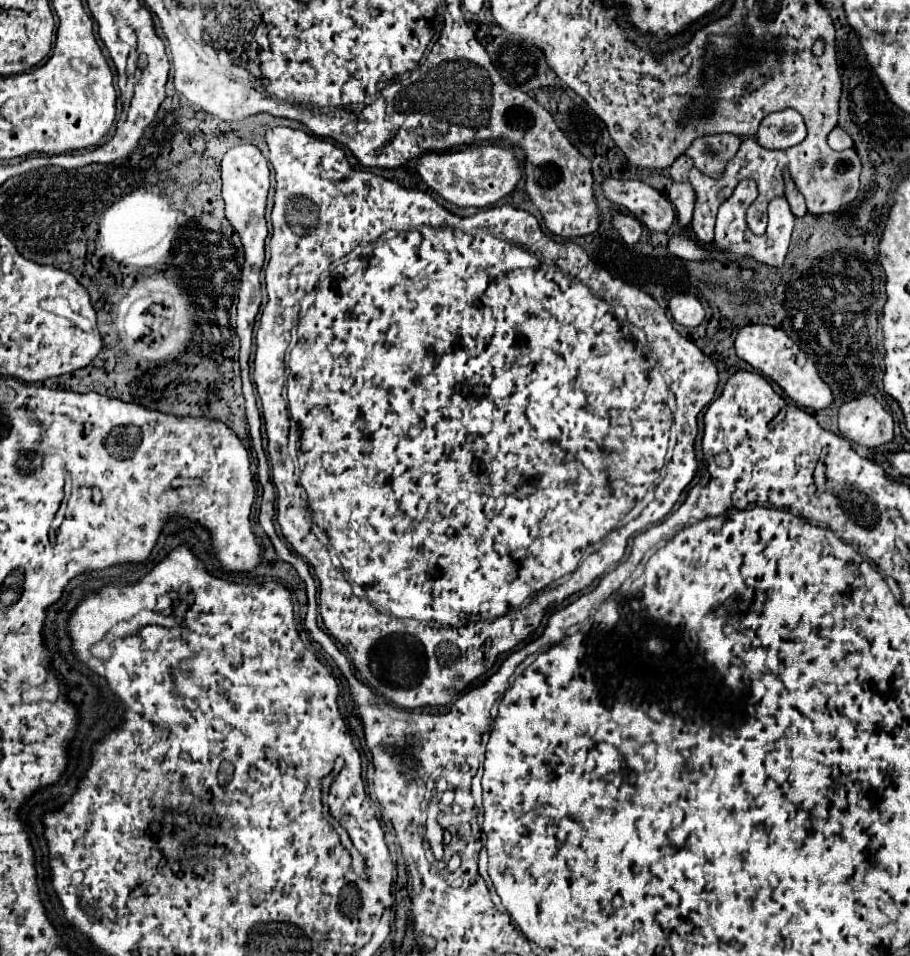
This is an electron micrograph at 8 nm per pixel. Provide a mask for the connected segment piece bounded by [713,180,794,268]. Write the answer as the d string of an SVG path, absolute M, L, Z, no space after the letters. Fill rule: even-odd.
M742 180L734 194L719 207L715 229L714 246L719 248L720 260L726 263L737 262L742 256L752 256L758 262L764 262L768 266L780 268L784 264L790 244L790 234L794 228L794 214L792 214L786 198L774 198L768 206L768 232L764 236L756 236L746 223L746 210L756 200L756 184L752 180Z

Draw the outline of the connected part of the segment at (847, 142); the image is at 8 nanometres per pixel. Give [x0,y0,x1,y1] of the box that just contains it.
[828,128,852,150]

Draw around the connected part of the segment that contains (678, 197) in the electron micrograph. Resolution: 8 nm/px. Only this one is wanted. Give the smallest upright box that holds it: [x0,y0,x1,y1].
[668,184,694,228]

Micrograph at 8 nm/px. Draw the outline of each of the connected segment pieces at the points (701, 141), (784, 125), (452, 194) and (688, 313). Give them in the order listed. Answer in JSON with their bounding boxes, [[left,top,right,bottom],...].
[[686,133,740,178],[758,110,806,150],[418,146,520,208],[668,293,704,326]]

